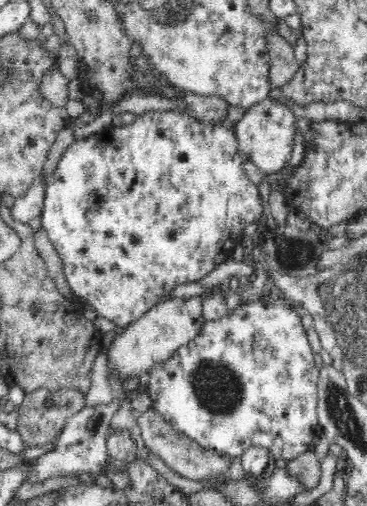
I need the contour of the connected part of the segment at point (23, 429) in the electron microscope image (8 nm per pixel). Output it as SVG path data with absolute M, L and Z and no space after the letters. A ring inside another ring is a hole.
M64 386L52 391L34 392L32 395L27 395L26 399L22 401L16 431L20 439L24 440L26 447L39 448L45 446L58 437L68 419L80 412L84 405L85 397L78 390L74 391L74 389L68 389Z

